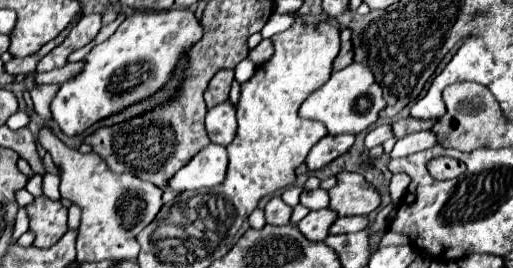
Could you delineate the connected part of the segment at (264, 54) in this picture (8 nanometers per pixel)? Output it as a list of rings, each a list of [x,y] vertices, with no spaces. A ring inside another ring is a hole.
[[[263,40],[255,50],[249,50],[249,60],[251,62],[255,62],[257,66],[261,66],[263,62],[267,62],[269,58],[271,58],[271,54],[273,54],[273,44],[271,44],[271,40]]]

